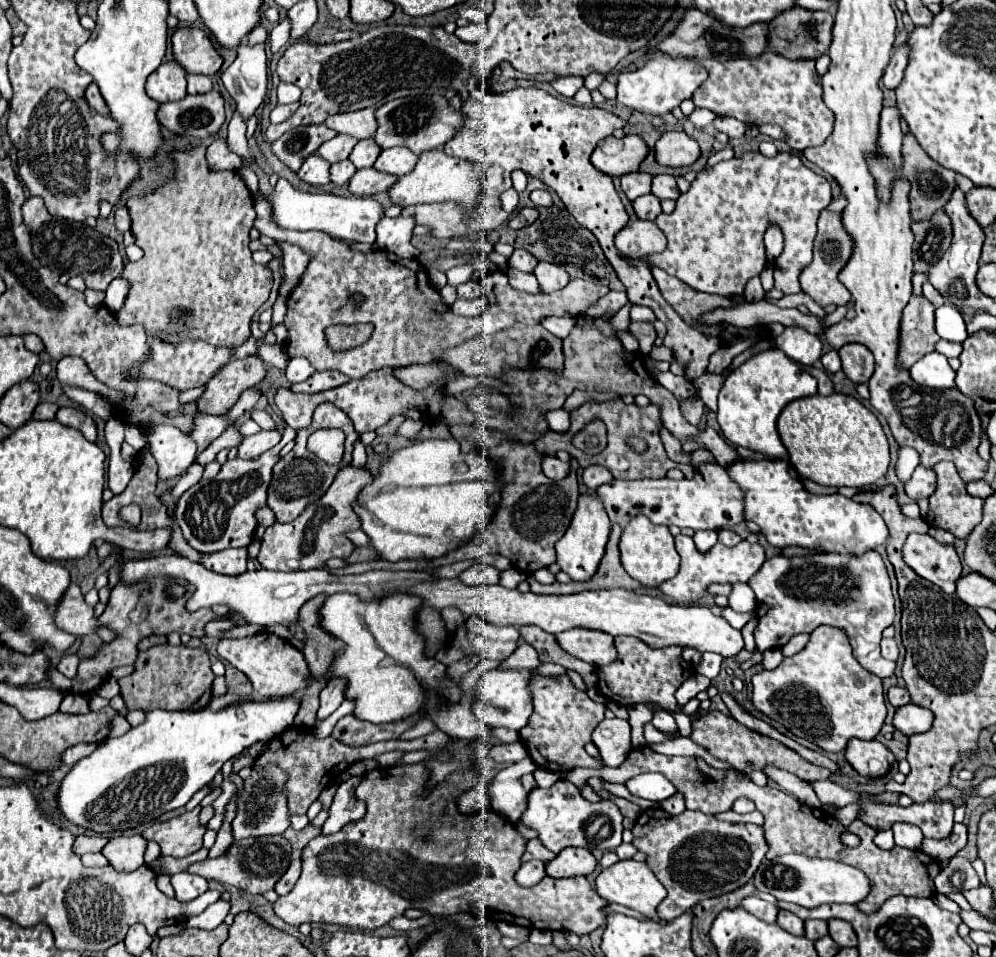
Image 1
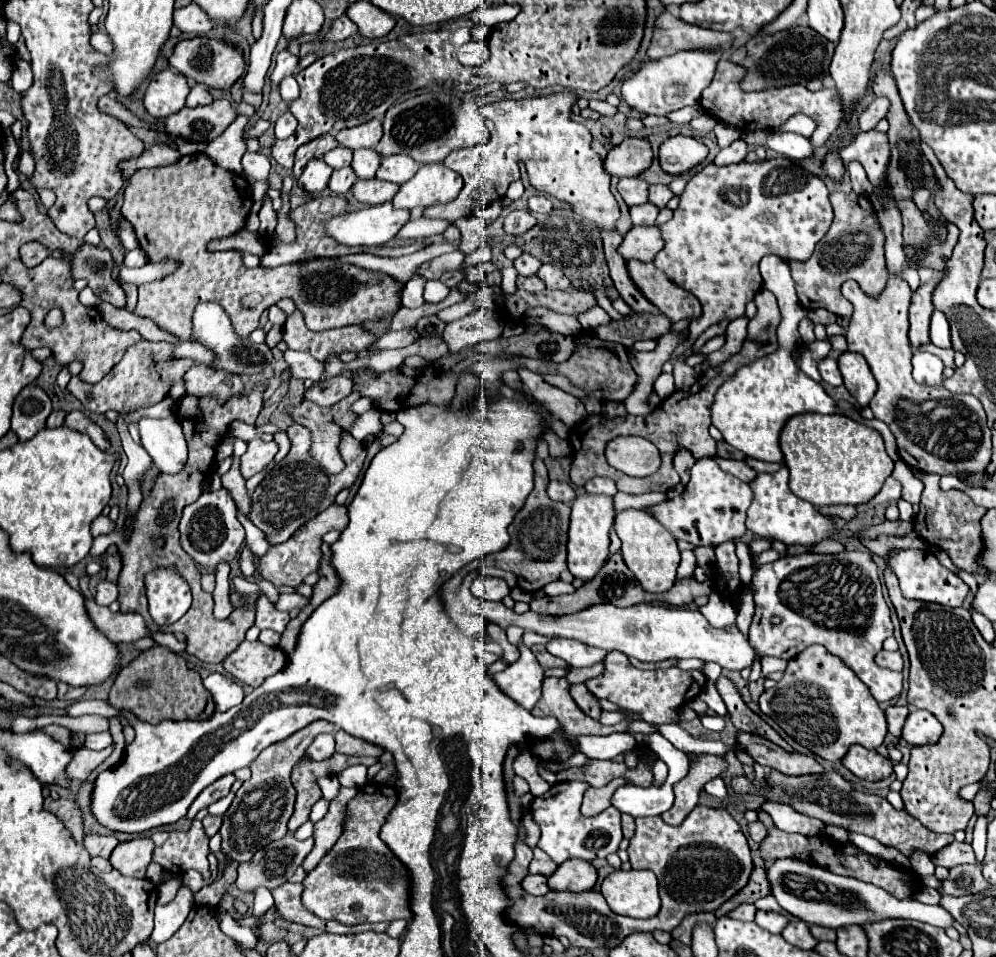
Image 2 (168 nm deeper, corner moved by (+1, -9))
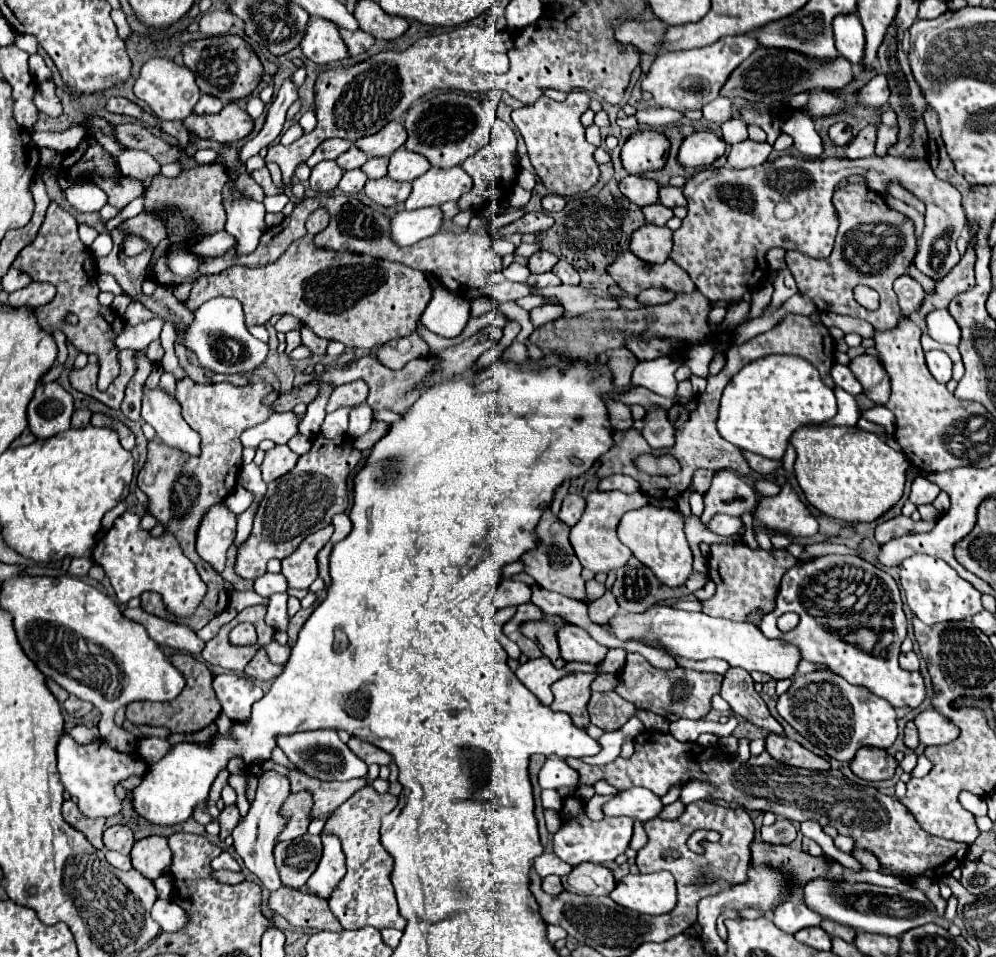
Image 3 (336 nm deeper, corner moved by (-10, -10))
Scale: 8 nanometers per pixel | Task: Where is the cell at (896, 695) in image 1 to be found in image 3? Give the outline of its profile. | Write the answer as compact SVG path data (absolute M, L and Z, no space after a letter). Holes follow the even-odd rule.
M908 722L906 724L906 730L904 730L904 744L910 748L910 750L914 750L920 742L918 742L918 730L916 730L916 726L914 726L914 722Z

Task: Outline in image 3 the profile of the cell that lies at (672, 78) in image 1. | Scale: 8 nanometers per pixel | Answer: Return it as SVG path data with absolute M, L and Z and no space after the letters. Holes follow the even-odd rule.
M724 36L722 40L694 50L662 52L654 58L650 72L642 80L642 90L650 92L658 106L666 106L678 112L700 110L704 104L718 98L720 88L728 80L730 72L740 66L758 48L752 36Z

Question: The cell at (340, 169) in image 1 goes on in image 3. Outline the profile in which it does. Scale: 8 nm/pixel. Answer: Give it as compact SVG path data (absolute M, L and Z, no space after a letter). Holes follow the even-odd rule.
M348 170L348 172L344 172L338 188L346 194L358 194L358 192L362 192L366 180L368 180L368 176L362 170Z

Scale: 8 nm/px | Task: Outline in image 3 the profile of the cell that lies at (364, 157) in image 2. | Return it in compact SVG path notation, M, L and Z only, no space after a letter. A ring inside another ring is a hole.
M368 158L368 162L360 170L368 178L384 178L388 172L388 158Z

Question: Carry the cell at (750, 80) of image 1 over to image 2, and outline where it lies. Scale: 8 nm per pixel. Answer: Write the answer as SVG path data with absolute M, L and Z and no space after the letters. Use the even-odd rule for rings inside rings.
M721 59L719 67L715 71L715 79L707 87L707 91L703 91L703 95L701 95L703 111L707 115L715 117L721 123L737 127L739 131L755 131L755 129L775 131L791 115L807 113L817 123L817 129L809 139L815 149L823 147L827 143L827 139L839 127L841 103L839 103L839 93L837 93L835 87L821 89L821 91L813 93L803 85L791 85L791 87L771 87L767 91L751 91L751 93L747 93L747 91L741 91L741 87L739 87L745 73L747 71L743 71L743 67L737 67L737 63L731 63L729 59Z

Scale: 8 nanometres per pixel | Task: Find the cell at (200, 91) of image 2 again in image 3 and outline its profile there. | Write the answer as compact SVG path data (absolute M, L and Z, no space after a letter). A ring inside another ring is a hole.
M202 94L202 98L198 100L198 104L196 104L196 108L194 108L194 114L218 114L220 110L222 110L222 102L218 100L218 98L214 98L214 96L206 96L206 94Z

